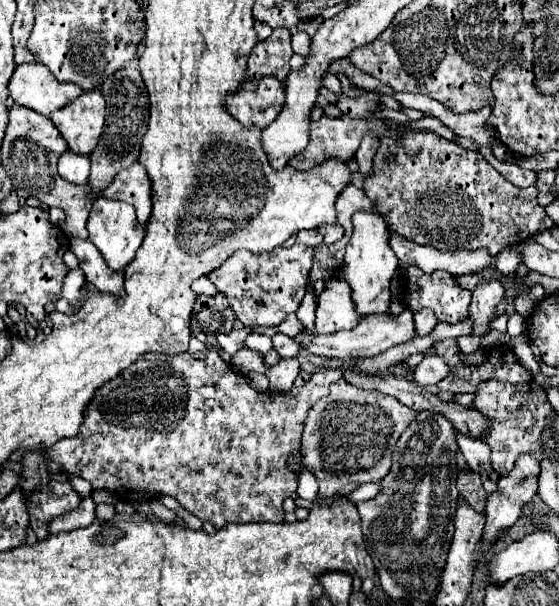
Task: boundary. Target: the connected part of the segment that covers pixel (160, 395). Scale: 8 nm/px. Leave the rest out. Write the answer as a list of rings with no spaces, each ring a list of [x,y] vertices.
[[[209,345],[205,347],[203,359],[197,359],[189,351],[179,353],[179,355],[145,353],[145,355],[141,355],[141,359],[137,359],[137,363],[133,363],[125,371],[121,371],[121,375],[117,375],[117,379],[111,379],[109,383],[105,383],[97,389],[97,393],[89,401],[89,407],[85,409],[85,419],[79,427],[79,435],[75,435],[73,439],[61,439],[61,443],[55,443],[53,447],[49,447],[47,453],[67,473],[83,477],[93,485],[93,489],[105,489],[109,493],[115,493],[123,501],[153,499],[153,497],[163,497],[163,495],[175,497],[189,513],[193,513],[201,519],[205,533],[219,531],[225,523],[283,523],[285,511],[283,511],[281,503],[287,497],[293,497],[297,493],[297,473],[291,469],[289,457],[295,455],[301,459],[301,433],[303,433],[305,415],[307,415],[309,407],[313,407],[313,403],[317,403],[321,397],[329,395],[329,385],[335,383],[339,377],[343,377],[343,371],[329,367],[329,369],[321,369],[315,375],[311,375],[307,385],[289,389],[289,393],[273,393],[273,391],[261,393],[261,391],[255,391],[243,375],[235,373],[229,363],[223,365],[221,355]]]

